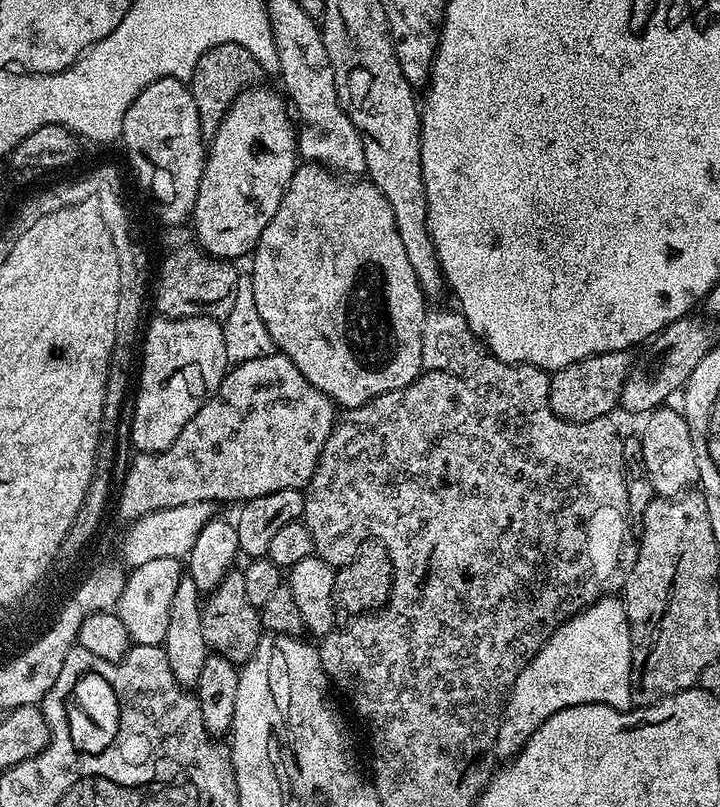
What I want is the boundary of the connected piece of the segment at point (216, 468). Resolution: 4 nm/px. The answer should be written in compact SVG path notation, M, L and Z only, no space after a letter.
M273 354L229 367L228 371L224 373L224 380L218 386L216 393L200 407L198 414L194 414L194 418L190 418L190 422L186 422L186 426L182 426L182 434L178 434L178 438L174 438L174 446L170 446L161 452L142 452L133 455L132 465L129 466L128 473L124 476L124 485L121 488L119 485L118 488L118 496L120 492L120 516L124 519L124 522L131 522L140 516L144 516L147 512L173 508L186 502L202 502L203 500L213 502L236 500L235 502L243 502L254 498L262 498L262 494L274 494L274 490L303 489L311 482L314 470L318 466L318 458L337 423L337 405L333 404L326 394L322 394L322 390L315 388L302 374L302 370L298 370L298 366L294 366L294 362L290 362L288 356Z

